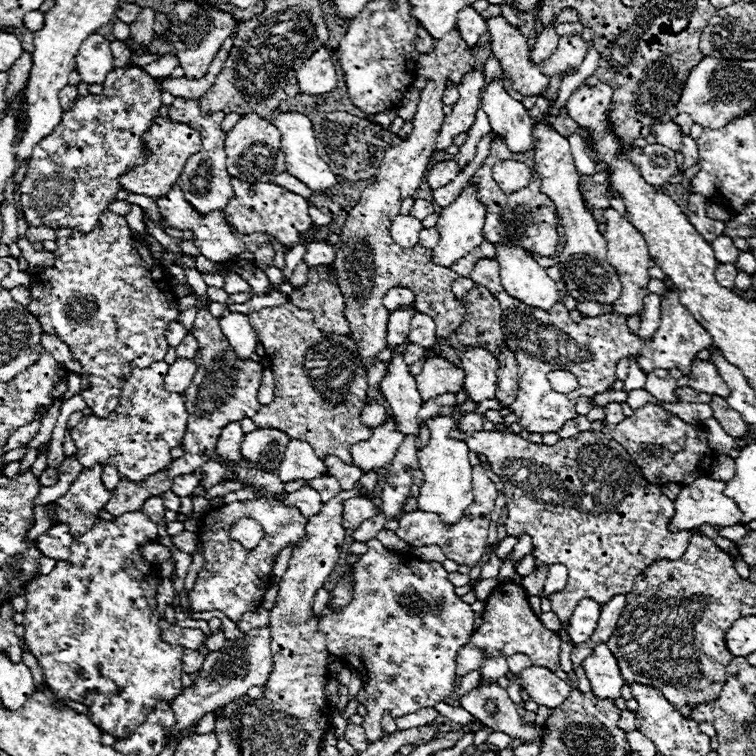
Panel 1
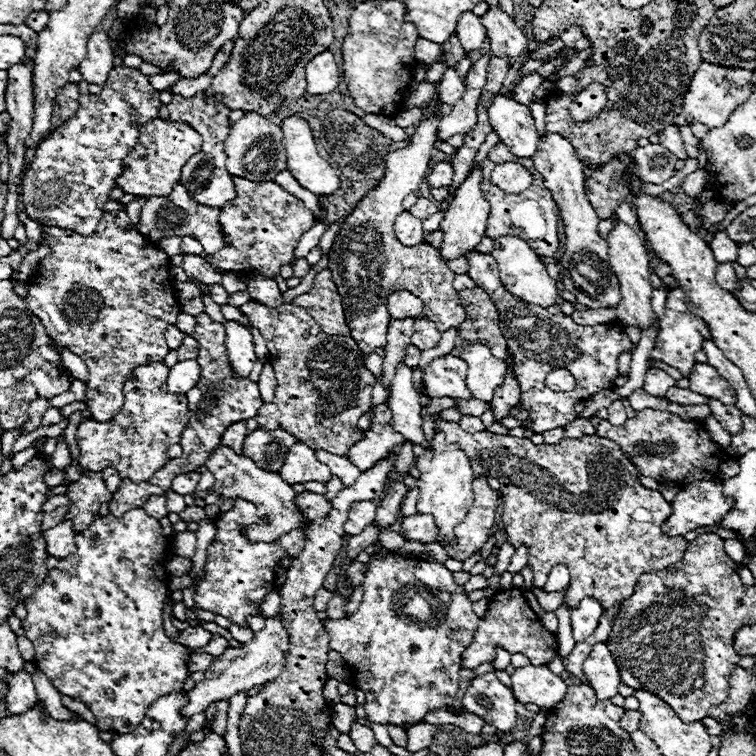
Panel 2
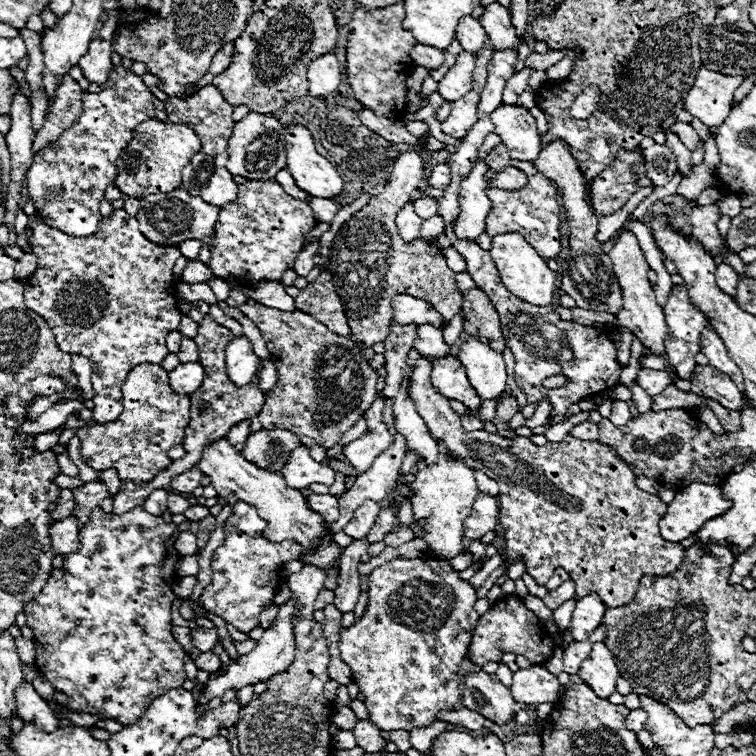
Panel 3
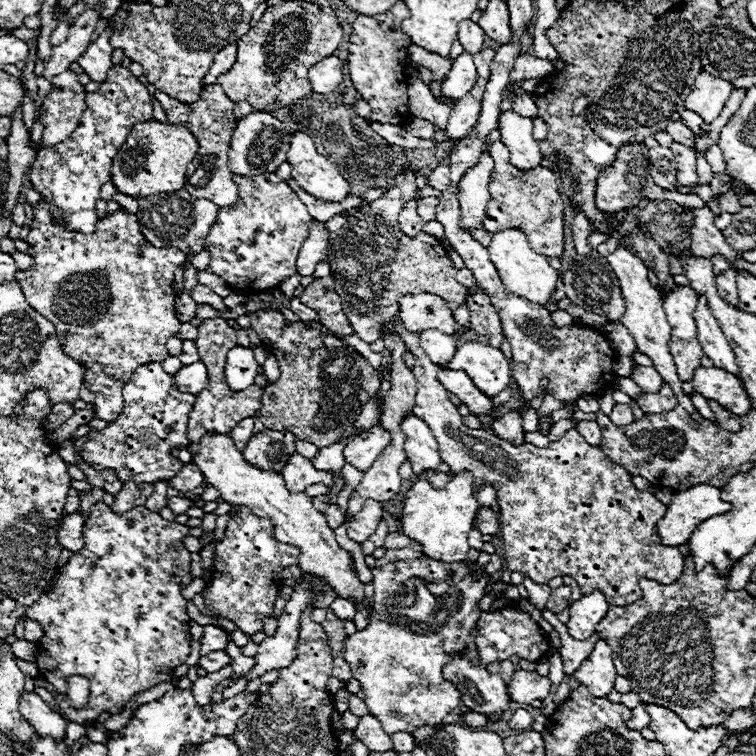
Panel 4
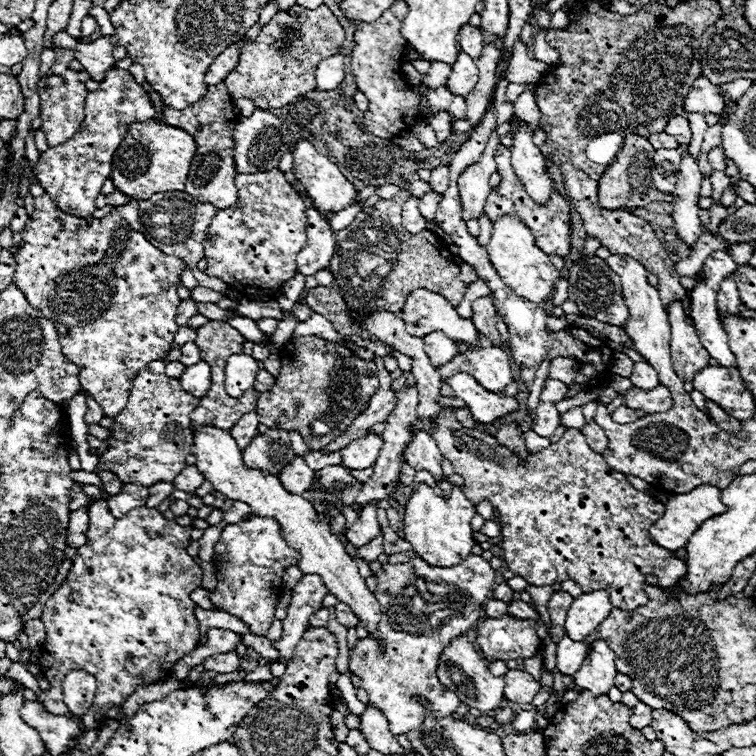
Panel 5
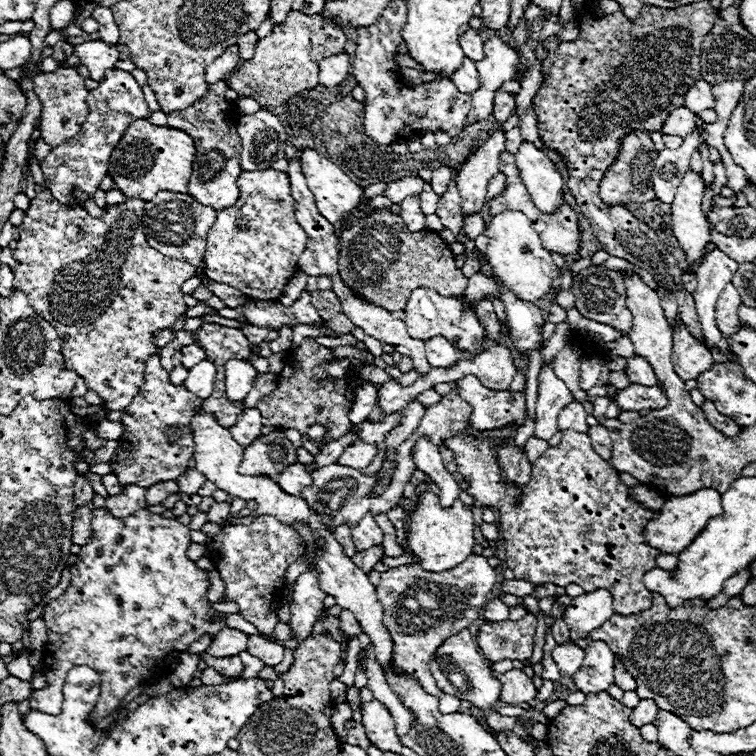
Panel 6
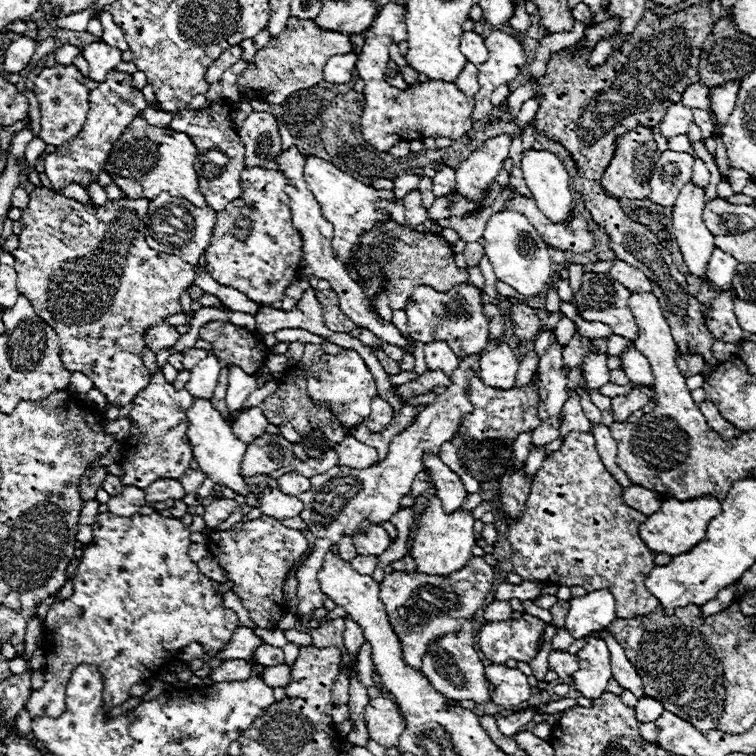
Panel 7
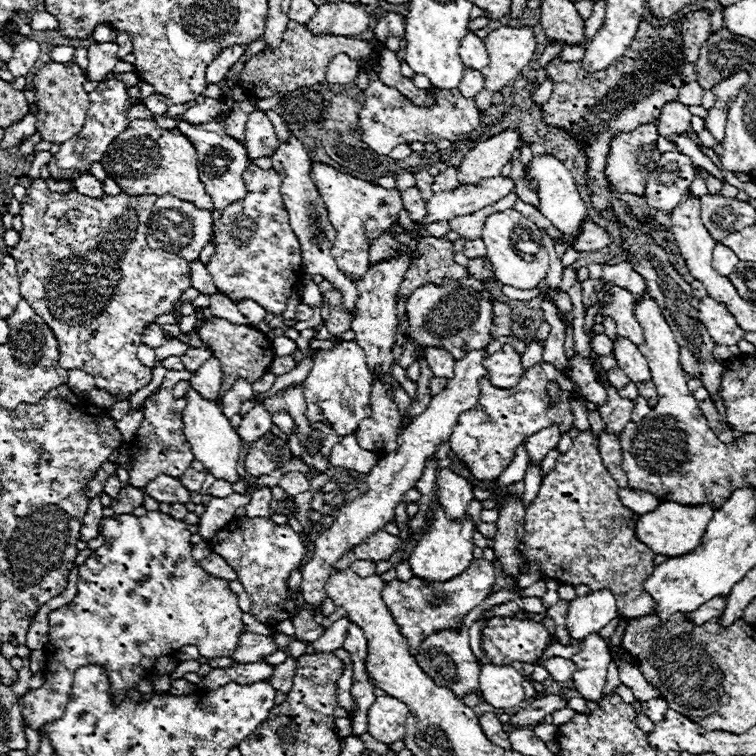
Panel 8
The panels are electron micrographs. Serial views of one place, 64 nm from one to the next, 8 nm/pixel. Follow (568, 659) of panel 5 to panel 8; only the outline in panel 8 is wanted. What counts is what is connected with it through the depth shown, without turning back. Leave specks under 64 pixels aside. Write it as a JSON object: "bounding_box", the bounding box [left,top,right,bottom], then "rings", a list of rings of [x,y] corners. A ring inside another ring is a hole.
{"bounding_box":[544,658,576,682],"rings":[[[550,658],[544,668],[548,670],[548,674],[556,680],[556,682],[566,682],[572,678],[572,674],[576,672],[576,664],[568,658]]]}

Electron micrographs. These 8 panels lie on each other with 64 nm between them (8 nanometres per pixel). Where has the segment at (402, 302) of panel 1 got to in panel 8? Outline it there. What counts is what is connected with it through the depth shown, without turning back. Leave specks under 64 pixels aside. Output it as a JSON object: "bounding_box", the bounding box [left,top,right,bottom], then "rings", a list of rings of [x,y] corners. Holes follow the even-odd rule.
{"bounding_box":[406,274,494,360],"rings":[[[472,274],[460,280],[446,280],[444,284],[426,284],[416,288],[406,302],[406,314],[410,322],[412,338],[426,348],[448,348],[454,360],[460,360],[470,350],[486,348],[492,340],[490,328],[494,324],[492,316],[494,298],[486,290],[482,280],[476,280]]]}

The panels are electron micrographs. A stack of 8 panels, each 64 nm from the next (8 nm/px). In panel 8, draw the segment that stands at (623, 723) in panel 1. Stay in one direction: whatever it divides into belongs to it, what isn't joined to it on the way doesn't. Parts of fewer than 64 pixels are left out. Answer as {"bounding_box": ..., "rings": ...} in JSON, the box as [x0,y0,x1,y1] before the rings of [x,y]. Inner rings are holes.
{"bounding_box":[642,698,668,722],"rings":[[[652,698],[648,702],[642,702],[642,710],[652,722],[660,722],[664,720],[664,714],[668,712],[668,704],[662,698]]]}

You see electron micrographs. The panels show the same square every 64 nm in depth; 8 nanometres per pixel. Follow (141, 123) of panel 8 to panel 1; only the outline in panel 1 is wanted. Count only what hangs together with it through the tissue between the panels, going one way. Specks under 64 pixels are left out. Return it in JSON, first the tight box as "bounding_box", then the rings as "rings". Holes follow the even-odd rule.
{"bounding_box":[118,116,202,198],"rings":[[[156,116],[152,120],[148,132],[144,132],[144,144],[148,148],[146,160],[142,164],[138,164],[136,168],[130,168],[124,176],[118,178],[118,182],[120,182],[122,190],[126,190],[126,192],[144,194],[150,198],[160,198],[160,196],[166,196],[170,192],[170,188],[176,184],[186,160],[192,154],[200,152],[202,138],[194,128],[190,128],[182,122],[172,122],[170,118]]]}

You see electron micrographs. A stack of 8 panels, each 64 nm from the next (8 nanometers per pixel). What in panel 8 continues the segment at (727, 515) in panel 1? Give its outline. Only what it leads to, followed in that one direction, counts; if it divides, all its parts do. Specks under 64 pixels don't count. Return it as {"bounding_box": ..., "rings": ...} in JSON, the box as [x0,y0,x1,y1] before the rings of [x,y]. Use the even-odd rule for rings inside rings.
{"bounding_box":[636,502,714,556],"rings":[[[662,502],[654,512],[642,514],[636,522],[636,538],[648,548],[652,548],[654,554],[662,556],[682,556],[692,552],[700,544],[700,536],[706,530],[706,524],[714,516],[714,508],[710,504],[702,506],[682,506],[678,502]]]}

